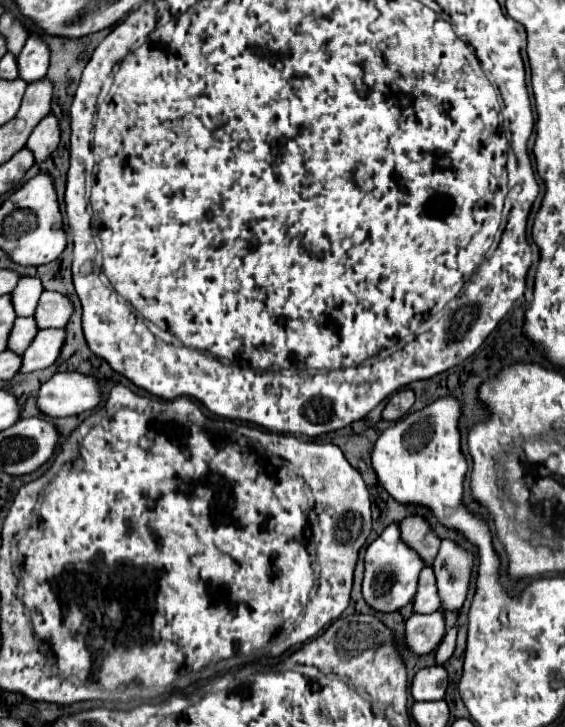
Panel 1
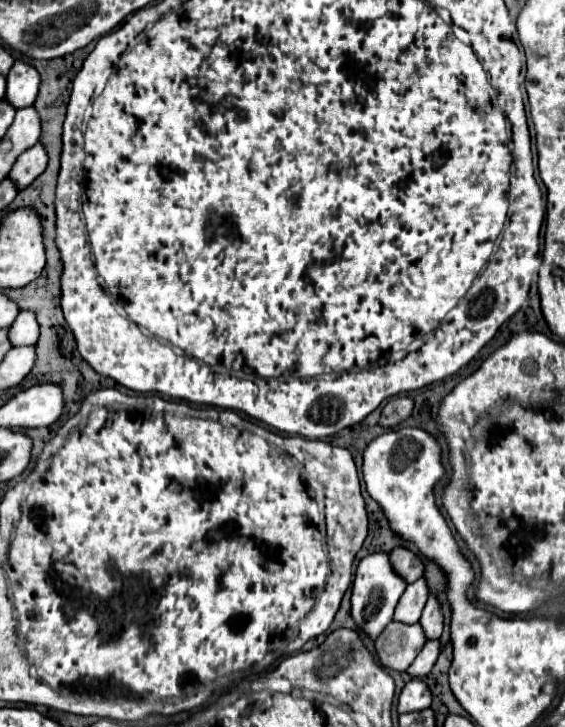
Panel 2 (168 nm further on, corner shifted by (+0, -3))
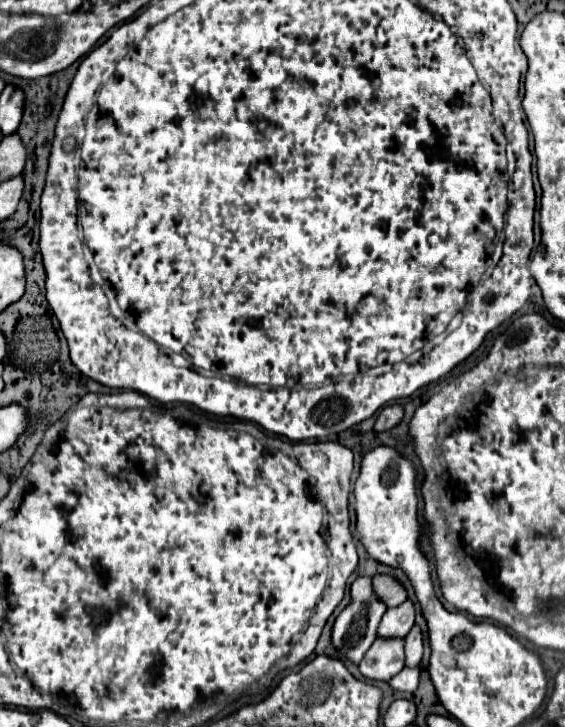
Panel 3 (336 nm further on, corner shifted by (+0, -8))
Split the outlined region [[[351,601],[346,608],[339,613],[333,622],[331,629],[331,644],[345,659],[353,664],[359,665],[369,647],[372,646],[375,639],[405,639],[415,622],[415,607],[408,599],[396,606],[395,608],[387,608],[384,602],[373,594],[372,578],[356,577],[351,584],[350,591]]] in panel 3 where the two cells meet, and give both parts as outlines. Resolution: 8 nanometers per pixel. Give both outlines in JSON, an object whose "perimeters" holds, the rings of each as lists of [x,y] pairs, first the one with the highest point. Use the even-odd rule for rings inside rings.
{"perimeters":[[[[357,576],[356,580],[351,584],[350,592],[351,601],[333,622],[331,644],[334,646],[336,654],[339,653],[353,664],[359,665],[359,662],[361,662],[369,647],[378,638],[377,627],[388,608],[384,602],[378,599],[378,596],[373,594],[371,577]]],[[[408,599],[400,606],[388,608],[377,627],[377,636],[383,639],[405,639],[415,626],[415,609]]]]}

